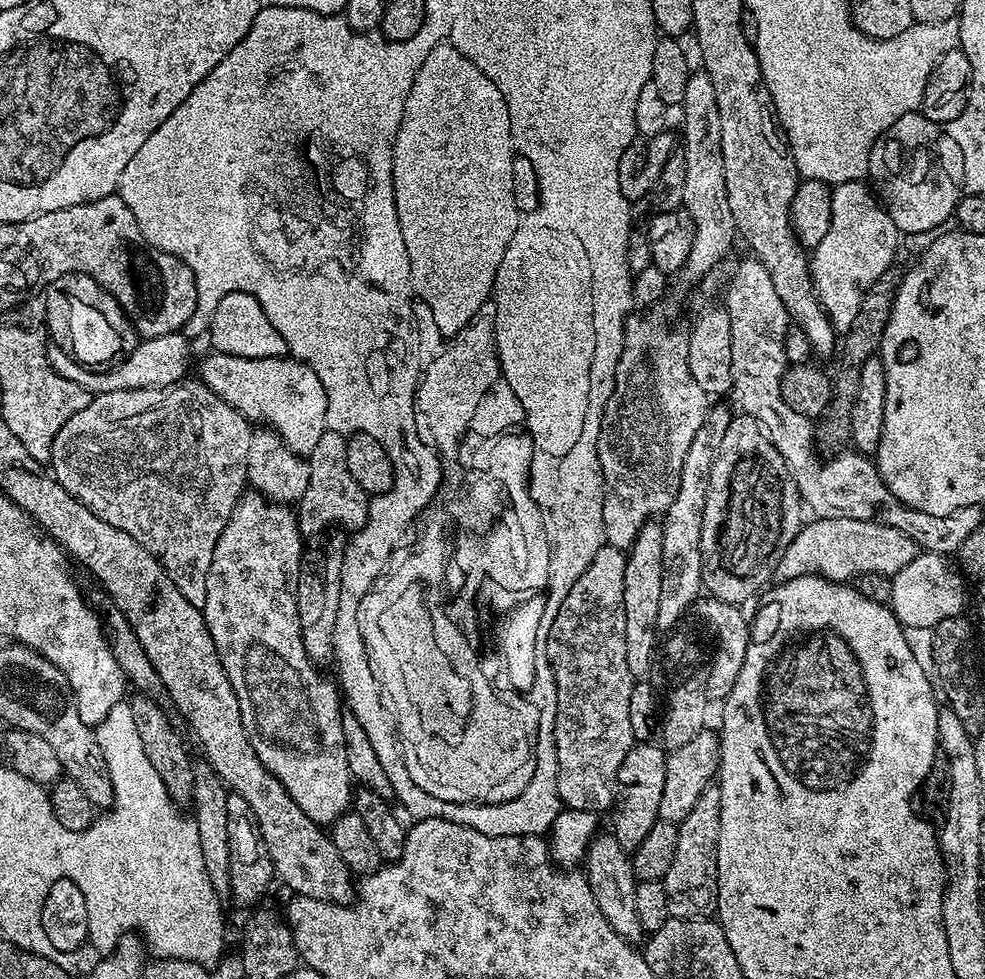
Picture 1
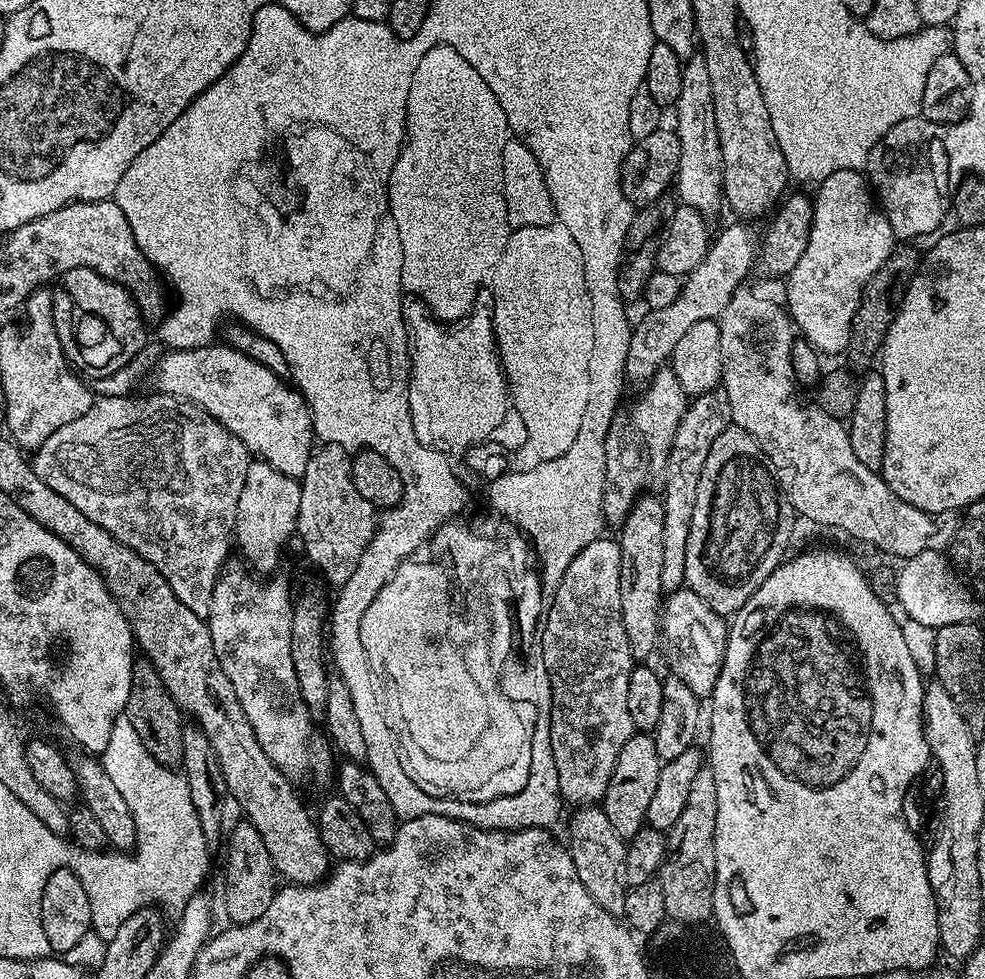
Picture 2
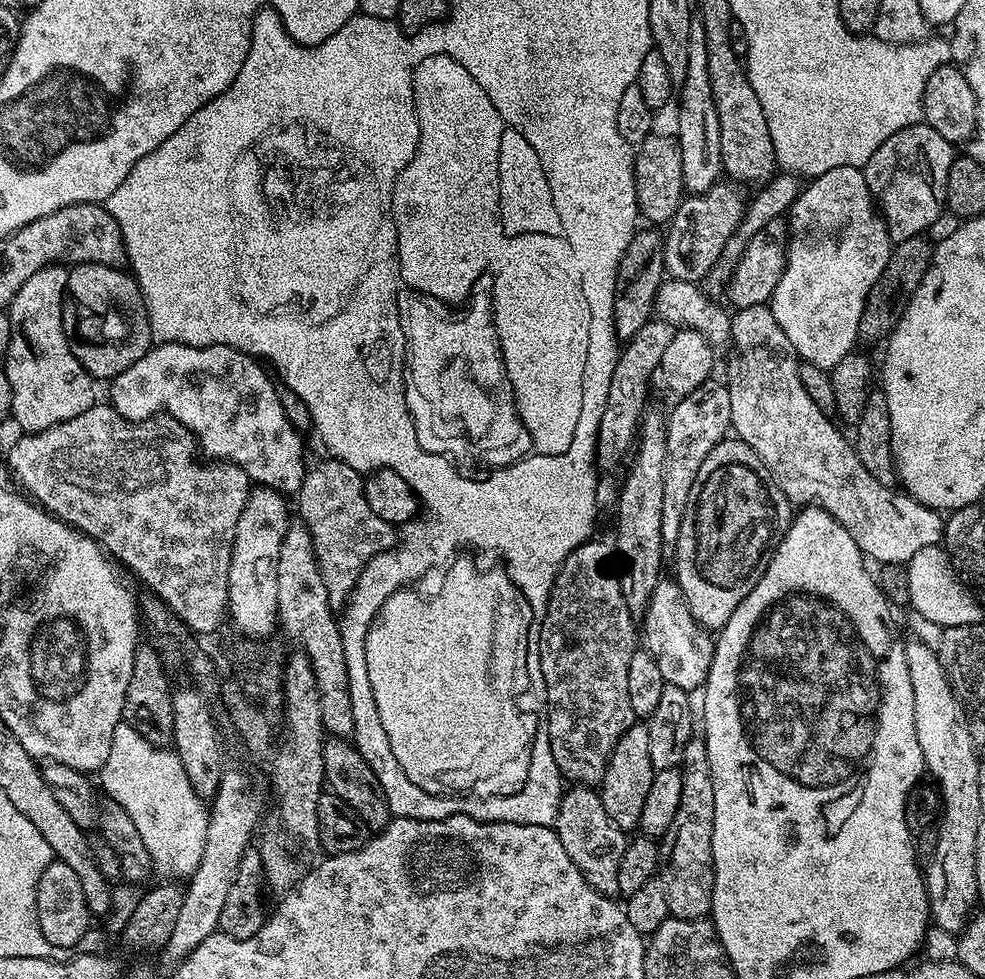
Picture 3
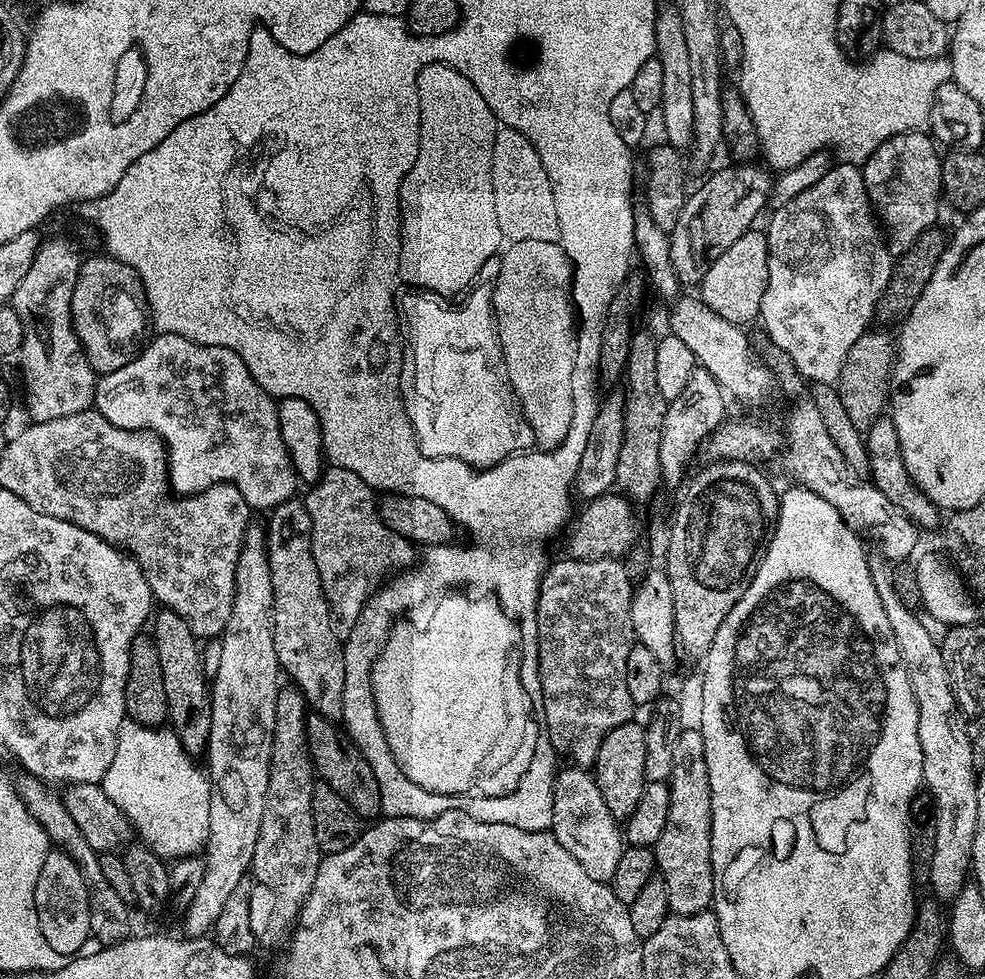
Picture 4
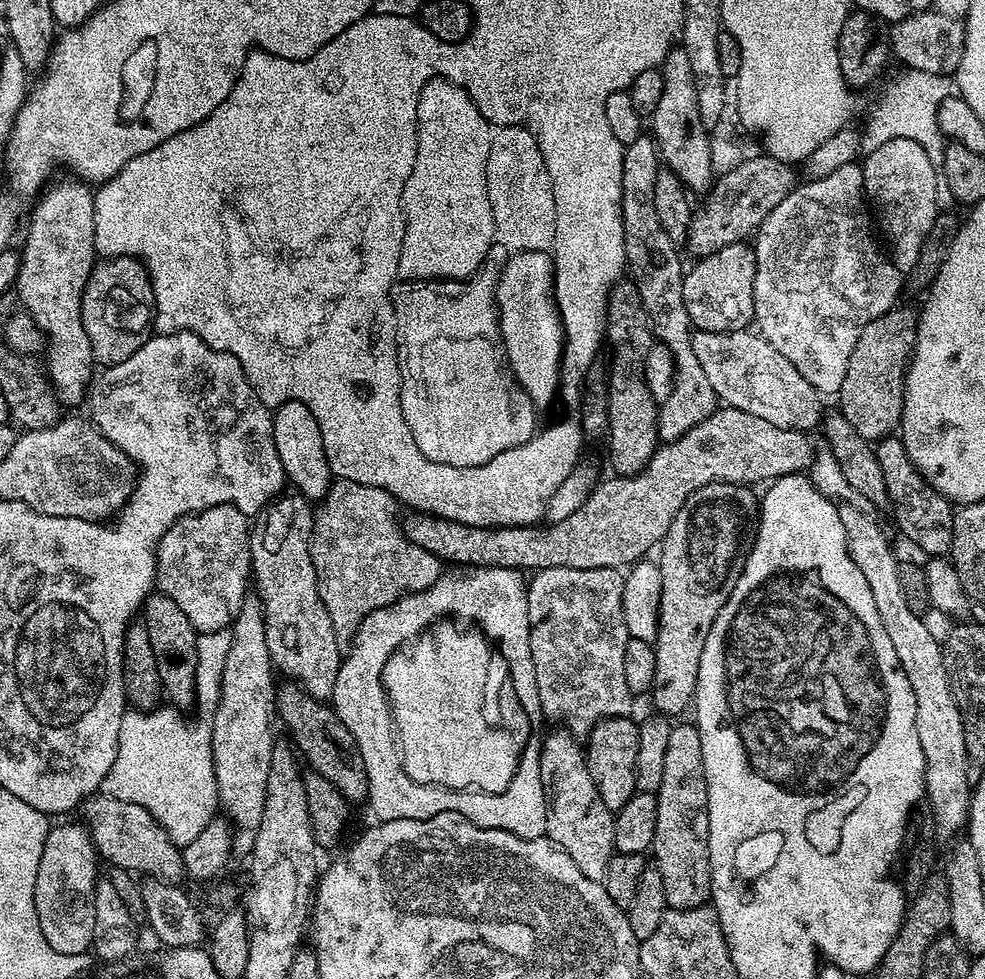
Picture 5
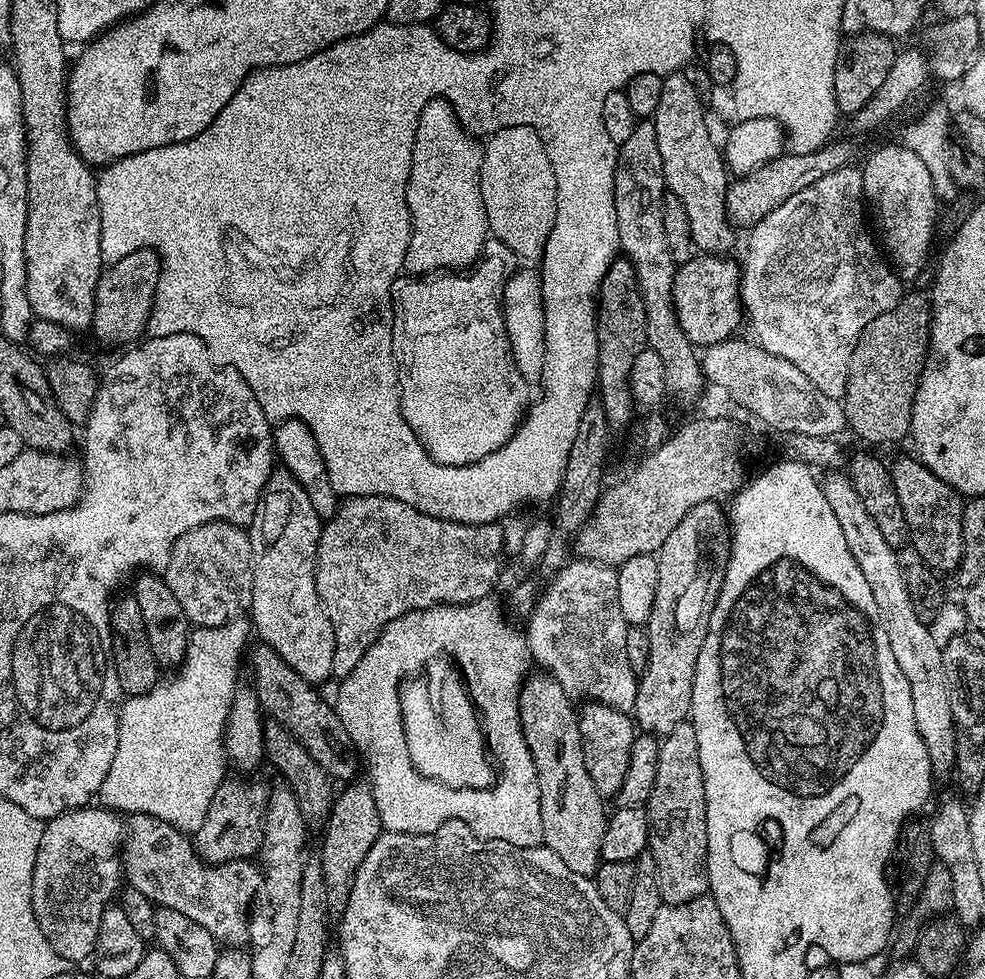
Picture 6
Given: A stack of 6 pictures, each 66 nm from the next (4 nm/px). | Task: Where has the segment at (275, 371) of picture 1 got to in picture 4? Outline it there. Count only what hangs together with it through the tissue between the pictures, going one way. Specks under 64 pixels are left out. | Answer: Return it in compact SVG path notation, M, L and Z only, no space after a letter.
M169 332L156 334L122 370L103 373L96 381L95 411L127 432L151 432L160 437L168 458L168 479L181 497L205 492L212 484L235 484L249 509L277 508L297 495L298 477L279 432L277 401L260 389L234 350L196 344Z

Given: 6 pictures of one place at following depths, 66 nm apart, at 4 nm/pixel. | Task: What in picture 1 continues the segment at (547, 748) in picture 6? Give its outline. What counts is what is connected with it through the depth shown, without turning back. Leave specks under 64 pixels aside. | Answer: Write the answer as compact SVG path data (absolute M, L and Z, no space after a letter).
M596 834L588 843L588 850L584 853L582 871L588 878L591 893L602 912L603 917L613 926L618 935L631 944L643 939L644 931L638 920L637 902L635 891L638 881L632 872L632 862L629 849L624 848L611 834Z

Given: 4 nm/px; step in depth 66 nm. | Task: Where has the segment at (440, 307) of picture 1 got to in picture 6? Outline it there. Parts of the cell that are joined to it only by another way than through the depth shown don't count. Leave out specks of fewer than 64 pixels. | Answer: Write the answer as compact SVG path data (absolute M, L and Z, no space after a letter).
M437 98L425 106L416 131L416 145L412 151L412 173L406 186L412 233L404 259L405 273L420 276L428 272L464 270L481 259L484 243L490 238L486 206L482 202L480 189L480 167L483 157L481 141L460 123L456 111L447 100Z

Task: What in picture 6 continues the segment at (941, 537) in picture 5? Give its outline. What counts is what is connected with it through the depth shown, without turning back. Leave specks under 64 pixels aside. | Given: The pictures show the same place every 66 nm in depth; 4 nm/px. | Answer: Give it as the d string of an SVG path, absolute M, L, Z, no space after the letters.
M915 455L900 456L890 464L894 491L898 493L898 503L902 505L902 514L906 514L906 526L910 537L911 547L916 547L919 559L937 574L955 573L960 567L960 559L964 553L964 539L962 538L962 518L964 517L965 501L959 492L954 491L946 482L939 480Z

